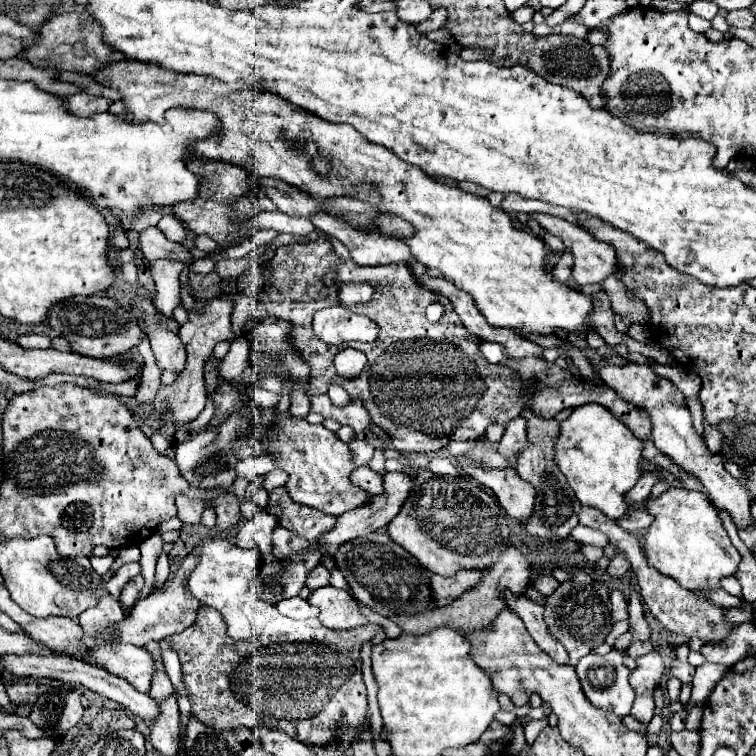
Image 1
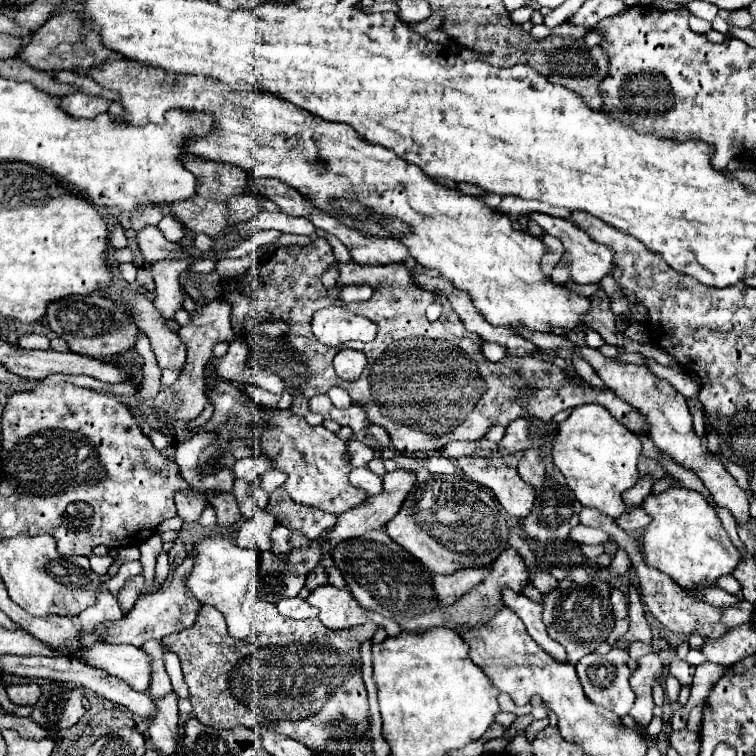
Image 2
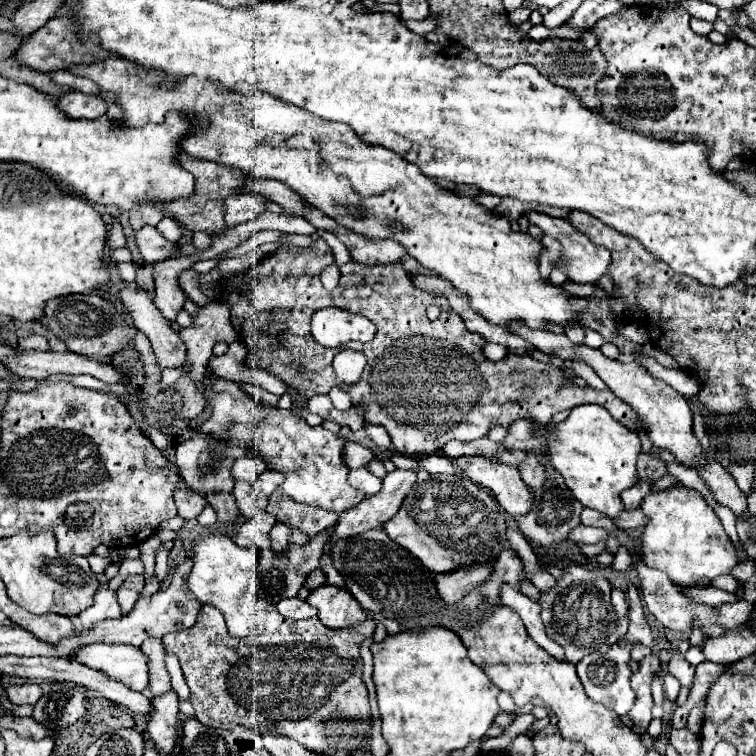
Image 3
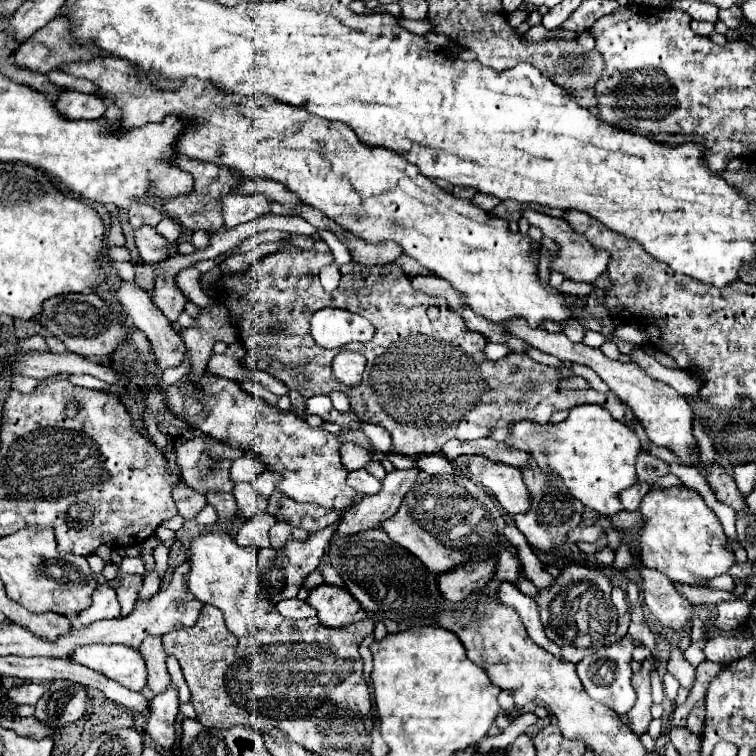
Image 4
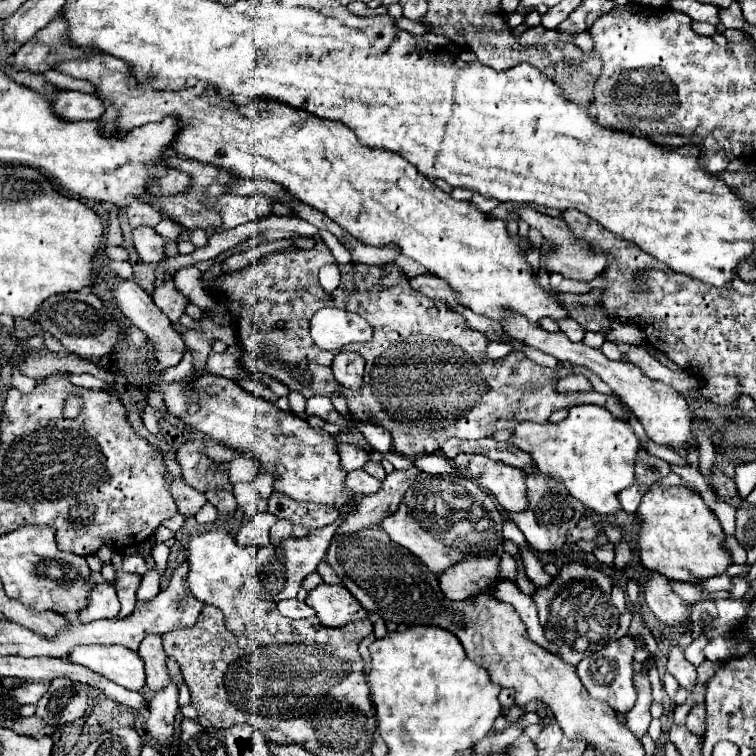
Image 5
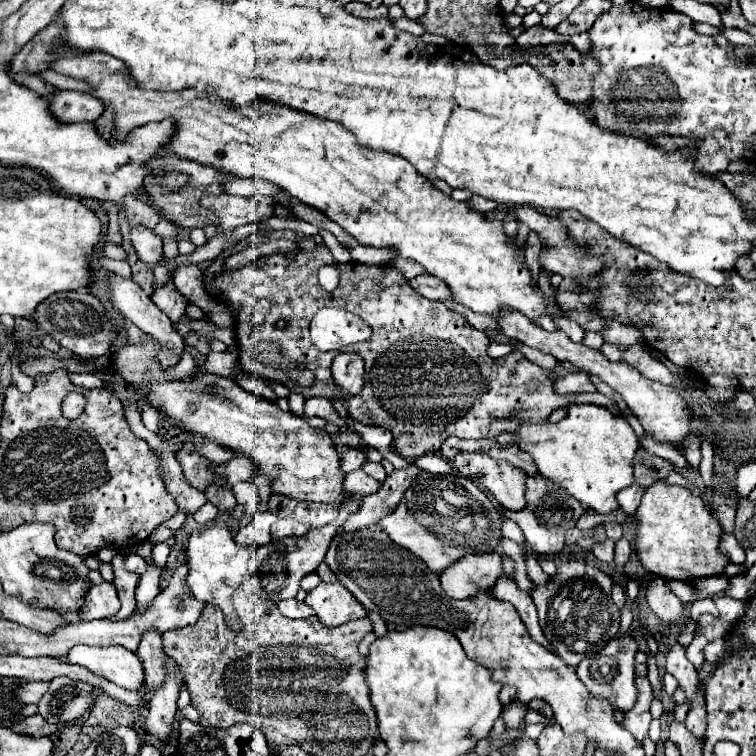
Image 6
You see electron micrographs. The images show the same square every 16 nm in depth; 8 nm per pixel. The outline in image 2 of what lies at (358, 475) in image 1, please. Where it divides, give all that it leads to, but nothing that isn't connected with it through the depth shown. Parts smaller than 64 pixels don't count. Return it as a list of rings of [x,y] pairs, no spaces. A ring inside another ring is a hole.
[[[362,466],[362,468],[354,468],[350,472],[350,482],[356,486],[356,488],[362,488],[366,494],[374,496],[374,494],[380,494],[382,492],[382,478],[378,474],[374,474],[368,466]]]

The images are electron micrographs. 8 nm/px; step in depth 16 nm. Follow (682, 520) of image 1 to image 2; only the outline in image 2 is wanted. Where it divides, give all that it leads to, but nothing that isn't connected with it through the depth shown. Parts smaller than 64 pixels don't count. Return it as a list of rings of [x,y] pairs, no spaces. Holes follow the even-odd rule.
[[[668,488],[666,492],[662,492],[660,496],[648,496],[642,504],[644,512],[652,516],[652,524],[646,528],[644,534],[644,558],[646,564],[668,574],[672,580],[676,580],[678,584],[682,584],[682,588],[688,590],[696,590],[696,588],[716,588],[716,582],[720,576],[728,576],[736,570],[736,566],[740,564],[740,554],[734,548],[734,544],[730,542],[726,530],[722,528],[722,522],[716,514],[716,510],[708,504],[706,496],[702,496],[700,492],[688,490],[688,488]]]

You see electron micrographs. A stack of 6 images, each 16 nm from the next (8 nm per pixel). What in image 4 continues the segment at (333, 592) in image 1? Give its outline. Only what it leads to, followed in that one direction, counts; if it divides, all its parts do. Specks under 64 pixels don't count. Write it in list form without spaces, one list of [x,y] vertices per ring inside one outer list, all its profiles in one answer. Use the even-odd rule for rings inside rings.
[[[322,584],[310,590],[306,602],[318,610],[320,622],[328,628],[344,628],[348,624],[356,624],[368,618],[366,610],[360,608],[358,600],[354,600],[354,596],[340,586]]]

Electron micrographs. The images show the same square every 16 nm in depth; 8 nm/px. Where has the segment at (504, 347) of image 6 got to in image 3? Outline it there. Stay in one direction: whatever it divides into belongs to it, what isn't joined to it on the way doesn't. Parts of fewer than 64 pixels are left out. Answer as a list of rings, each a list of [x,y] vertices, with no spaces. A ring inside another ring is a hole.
[[[486,342],[484,348],[482,348],[482,352],[484,352],[484,356],[486,356],[488,360],[492,360],[492,362],[498,362],[498,360],[504,358],[504,346],[500,346],[500,344],[490,344],[490,342]]]

